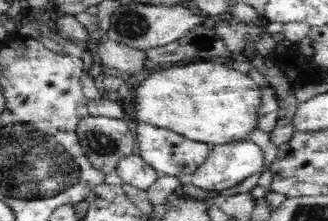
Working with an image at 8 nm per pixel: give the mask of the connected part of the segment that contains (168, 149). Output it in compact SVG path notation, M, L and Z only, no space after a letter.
M144 121L136 126L138 132L138 144L140 144L140 153L142 159L149 167L154 168L156 173L166 176L176 176L181 178L181 185L184 194L196 200L208 199L207 190L195 187L192 184L192 174L206 161L211 147L202 142L195 142L184 138L179 133L166 128L157 128L155 125L145 124Z

